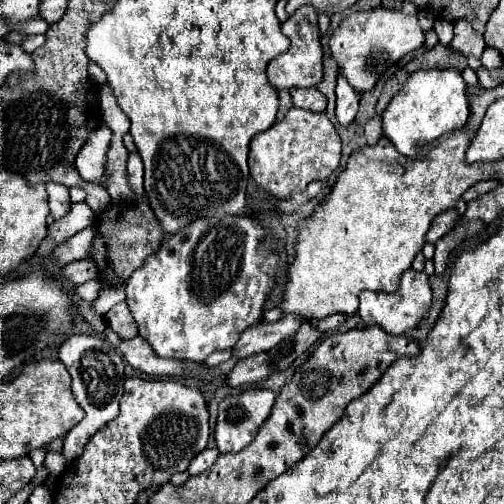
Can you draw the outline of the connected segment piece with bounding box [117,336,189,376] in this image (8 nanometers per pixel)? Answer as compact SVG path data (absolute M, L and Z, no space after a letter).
M135 336L135 338L129 338L129 340L121 340L117 348L121 350L125 360L133 368L137 368L137 370L141 370L141 372L145 372L149 376L189 374L189 370L185 368L183 362L179 362L179 360L165 360L165 358L155 356L153 348L141 336Z

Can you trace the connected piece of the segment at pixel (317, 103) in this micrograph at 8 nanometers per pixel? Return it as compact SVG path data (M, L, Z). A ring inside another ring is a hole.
M293 88L291 90L293 106L311 110L311 112L325 112L325 96L317 88Z

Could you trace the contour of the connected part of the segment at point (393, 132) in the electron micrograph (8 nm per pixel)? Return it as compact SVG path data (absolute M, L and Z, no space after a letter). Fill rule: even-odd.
M419 70L409 76L401 92L389 102L383 112L383 134L405 156L417 156L423 144L431 144L439 136L459 130L469 120L467 84L459 70Z

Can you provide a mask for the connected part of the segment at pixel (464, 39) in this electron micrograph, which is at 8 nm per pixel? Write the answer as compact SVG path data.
M457 20L455 22L455 36L451 40L451 48L463 52L465 56L475 56L481 58L485 50L485 40L481 34L477 34L467 20Z

